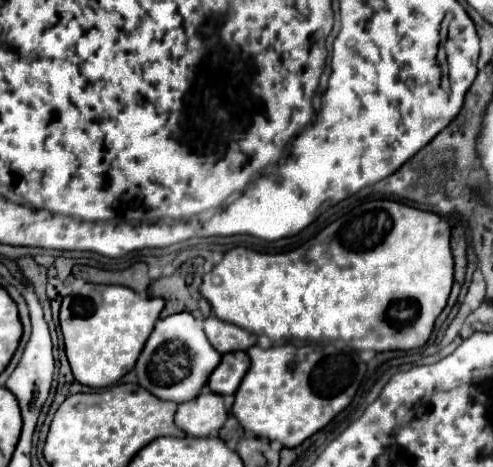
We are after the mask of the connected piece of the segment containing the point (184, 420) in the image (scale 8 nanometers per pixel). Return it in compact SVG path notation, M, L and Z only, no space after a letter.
M205 386L197 398L179 404L177 426L189 436L211 436L223 428L227 416L223 396Z

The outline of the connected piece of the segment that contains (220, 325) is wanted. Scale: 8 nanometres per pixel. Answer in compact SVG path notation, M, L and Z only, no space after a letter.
M209 316L203 322L205 334L209 338L209 342L213 344L213 348L217 348L217 352L225 354L225 352L237 352L237 350L247 350L251 346L257 344L257 336L235 326L229 322L223 322L215 316Z

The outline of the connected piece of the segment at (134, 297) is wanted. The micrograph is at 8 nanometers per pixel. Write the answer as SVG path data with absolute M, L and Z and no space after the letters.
M85 284L79 294L63 298L59 322L75 380L103 388L123 378L135 366L161 310L163 298L143 298L127 286Z

